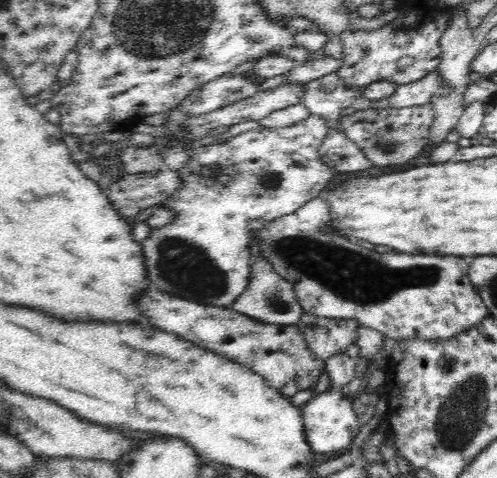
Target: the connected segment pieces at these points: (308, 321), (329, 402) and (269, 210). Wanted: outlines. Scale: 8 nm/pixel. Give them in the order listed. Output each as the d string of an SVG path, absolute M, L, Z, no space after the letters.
M306 311L295 327L302 333L306 348L316 360L324 363L331 356L344 354L358 358L359 348L355 345L357 322L324 318Z
M330 389L315 394L312 399L298 407L301 409L304 436L312 453L326 454L345 449L356 436L359 423L351 407L350 399L344 396L341 391Z
M311 114L307 120L304 120L300 124L296 124L296 126L290 126L290 128L280 128L280 130L266 130L265 128L261 130L261 128L257 128L239 134L224 144L214 142L214 144L209 147L200 146L198 149L193 149L190 152L193 161L186 165L184 169L178 171L178 177L180 177L183 186L180 186L180 190L175 195L168 196L168 198L161 203L164 207L174 209L177 218L174 218L172 224L166 224L164 228L154 229L154 232L148 235L148 238L140 244L142 255L144 256L144 265L146 266L146 278L150 280L150 284L156 286L158 290L164 290L164 292L168 292L168 294L178 296L178 298L184 300L192 300L198 304L214 307L230 308L231 304L236 302L238 297L248 288L250 276L252 276L251 260L255 241L250 238L250 231L256 229L260 230L266 223L277 219L279 216L292 214L292 212L304 206L308 200L322 195L325 186L333 179L333 174L336 172L321 162L317 151L329 130L329 121L326 118Z

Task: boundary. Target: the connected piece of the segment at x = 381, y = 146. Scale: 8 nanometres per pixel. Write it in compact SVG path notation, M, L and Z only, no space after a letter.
M432 103L400 108L400 110L370 108L369 110L356 110L352 114L342 113L338 120L338 128L335 130L343 132L374 167L390 168L390 166L404 166L424 152L424 148L431 142L430 127L434 125L436 116L437 113Z

